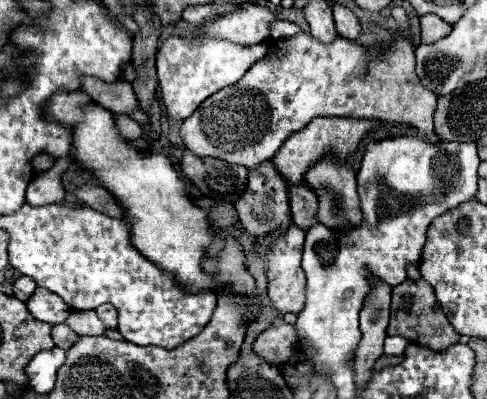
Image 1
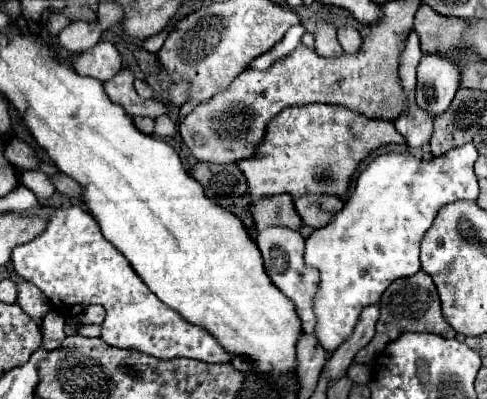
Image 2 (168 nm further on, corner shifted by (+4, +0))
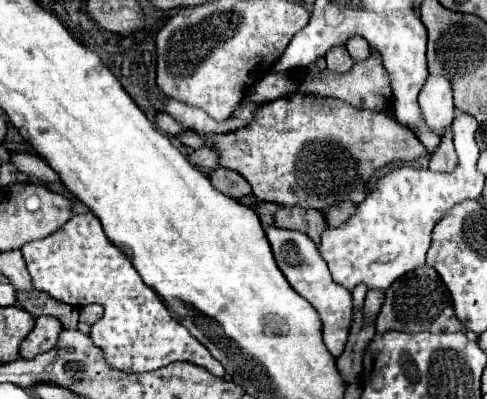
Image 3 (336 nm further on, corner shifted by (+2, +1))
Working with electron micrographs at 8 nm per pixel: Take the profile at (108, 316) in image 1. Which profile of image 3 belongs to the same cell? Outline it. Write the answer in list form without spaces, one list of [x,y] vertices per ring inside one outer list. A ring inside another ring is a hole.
[[[87,305],[81,309],[81,315],[79,315],[79,321],[85,321],[85,323],[95,323],[103,317],[103,307],[101,305]]]

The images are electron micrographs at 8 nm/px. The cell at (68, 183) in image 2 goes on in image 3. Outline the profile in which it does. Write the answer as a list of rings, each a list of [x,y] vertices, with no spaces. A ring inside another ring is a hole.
[[[13,151],[11,153],[11,163],[21,171],[25,173],[27,177],[31,179],[39,179],[43,183],[53,183],[53,181],[59,181],[59,175],[37,155],[31,155],[31,153],[17,153]]]

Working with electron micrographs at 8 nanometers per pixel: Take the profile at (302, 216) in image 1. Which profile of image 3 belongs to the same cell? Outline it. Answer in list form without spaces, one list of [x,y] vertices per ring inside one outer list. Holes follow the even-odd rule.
[[[345,201],[345,203],[339,203],[339,205],[333,205],[333,207],[325,209],[323,215],[325,215],[329,227],[339,227],[339,225],[343,225],[355,211],[357,211],[357,205],[351,203],[351,201]]]

